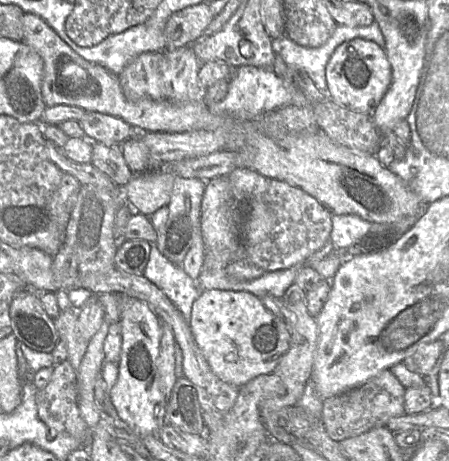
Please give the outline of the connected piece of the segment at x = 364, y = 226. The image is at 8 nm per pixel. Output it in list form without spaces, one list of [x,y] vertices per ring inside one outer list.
[[[332,214],[332,232],[330,239],[334,250],[345,250],[363,238],[373,223],[355,214]]]

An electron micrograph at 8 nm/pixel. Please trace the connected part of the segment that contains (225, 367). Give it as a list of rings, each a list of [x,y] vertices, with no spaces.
[[[201,291],[192,305],[189,325],[214,374],[239,389],[261,375],[273,373],[290,347],[285,324],[250,292]]]

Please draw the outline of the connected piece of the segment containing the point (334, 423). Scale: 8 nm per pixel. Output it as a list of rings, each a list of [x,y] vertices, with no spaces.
[[[382,370],[367,382],[342,394],[322,400],[321,420],[331,439],[341,442],[371,429],[386,427],[393,417],[405,414],[406,388],[390,370]]]

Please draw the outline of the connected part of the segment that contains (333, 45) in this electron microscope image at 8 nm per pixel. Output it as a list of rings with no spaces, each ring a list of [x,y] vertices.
[[[374,21],[369,26],[347,27],[337,25],[327,42],[317,48],[307,48],[296,44],[286,35],[272,39],[272,48],[285,61],[289,71],[303,69],[315,86],[328,94],[326,67],[335,49],[354,38],[362,38],[377,43],[385,50],[386,41],[379,24]]]

